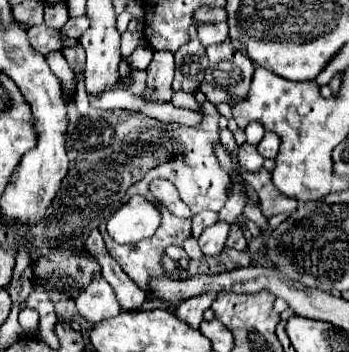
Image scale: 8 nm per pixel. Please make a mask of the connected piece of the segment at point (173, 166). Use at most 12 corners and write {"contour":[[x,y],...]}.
{"contour":[[200,103],[196,127],[168,123],[162,137],[184,153],[146,173],[164,177],[200,213],[220,211],[230,175],[214,153],[220,113]]}

